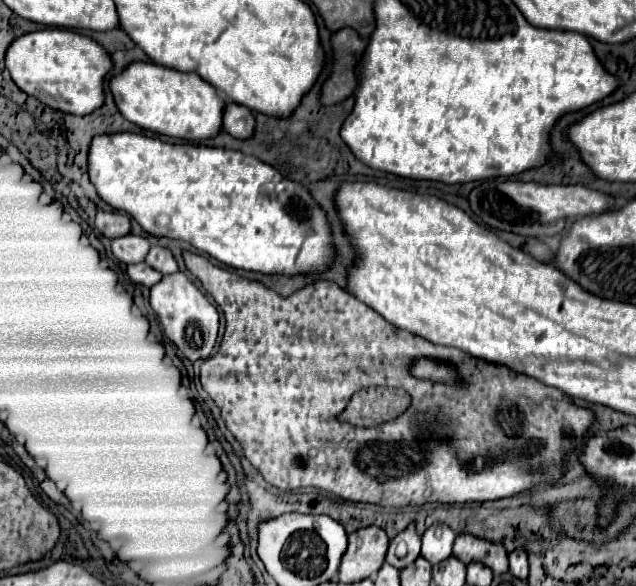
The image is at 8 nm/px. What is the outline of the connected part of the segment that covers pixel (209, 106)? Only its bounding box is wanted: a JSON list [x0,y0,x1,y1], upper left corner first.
[110,63,226,141]

